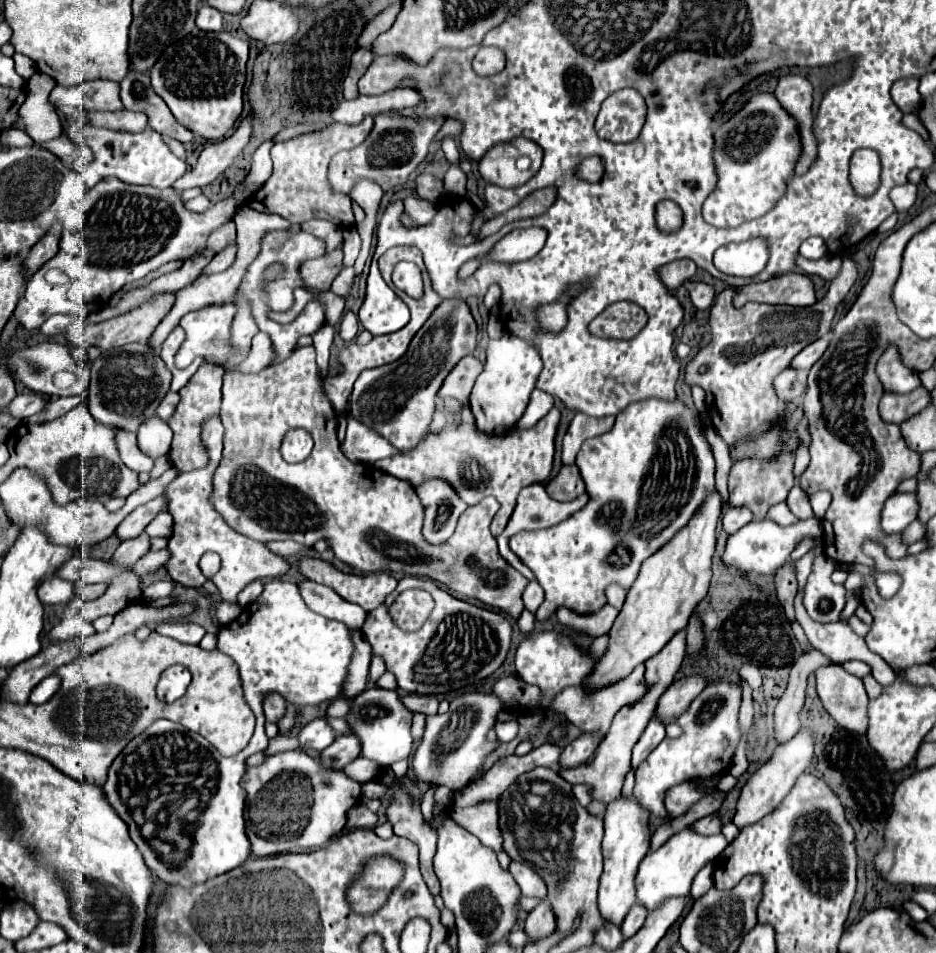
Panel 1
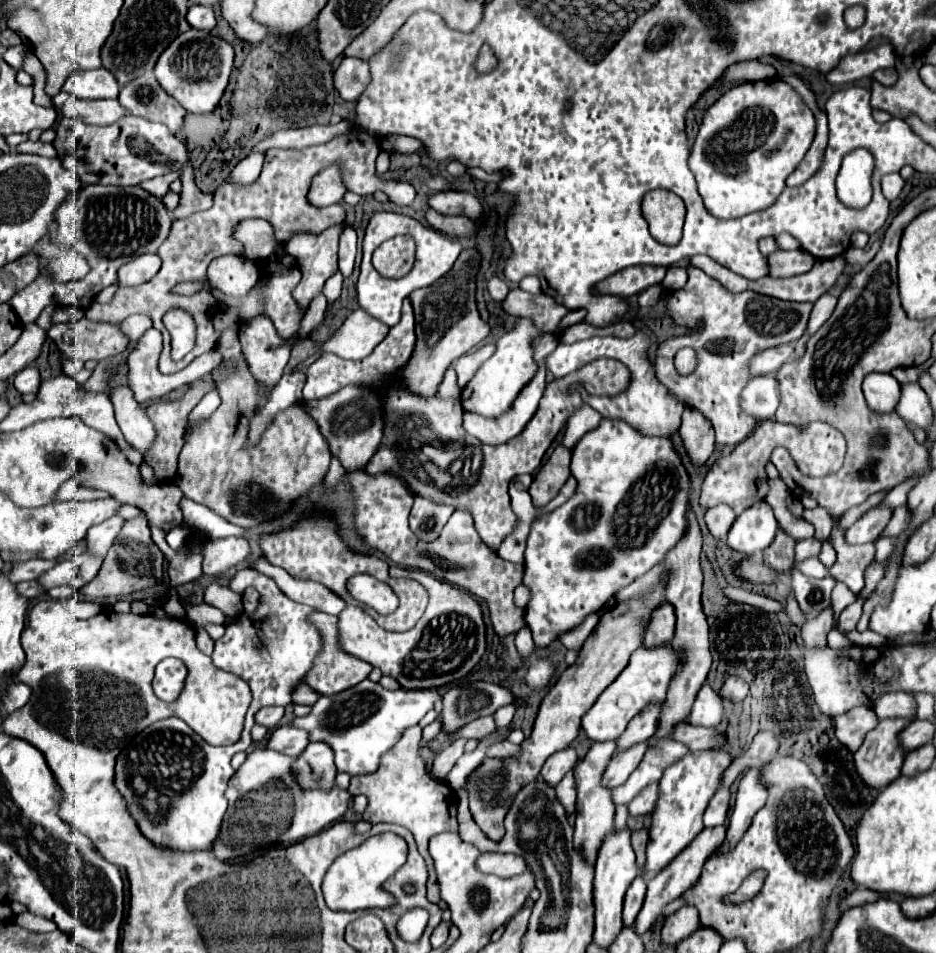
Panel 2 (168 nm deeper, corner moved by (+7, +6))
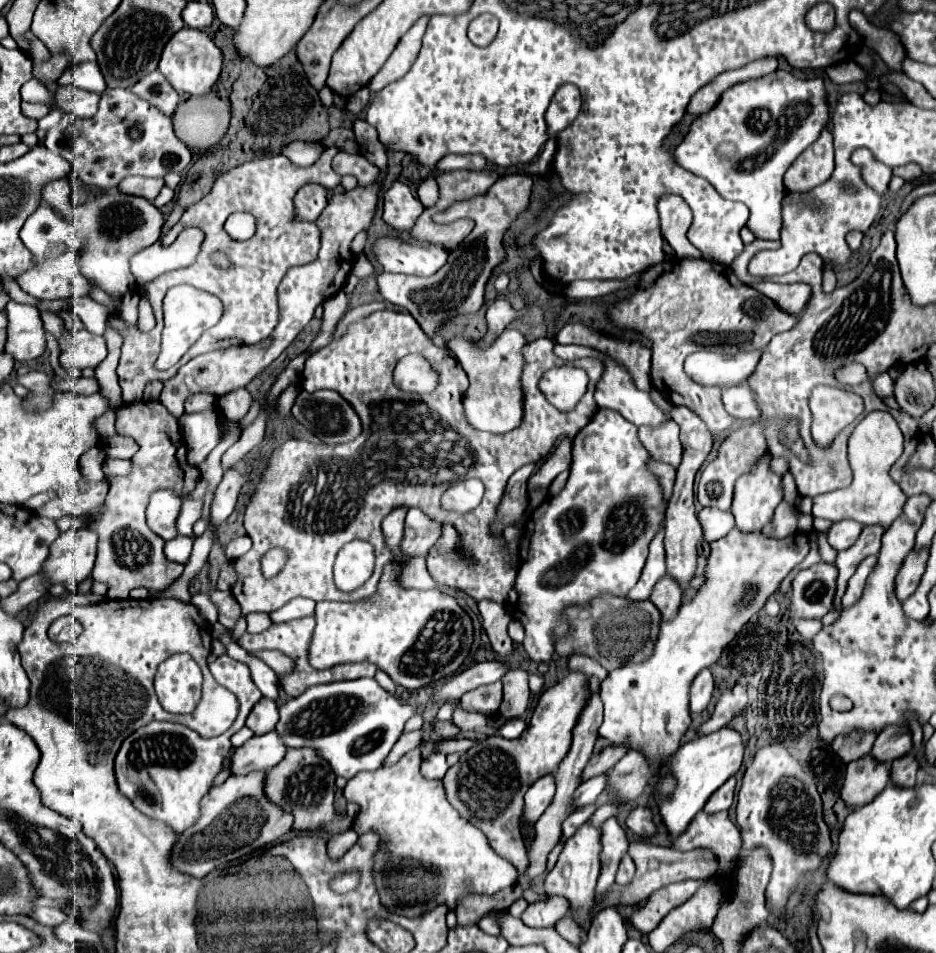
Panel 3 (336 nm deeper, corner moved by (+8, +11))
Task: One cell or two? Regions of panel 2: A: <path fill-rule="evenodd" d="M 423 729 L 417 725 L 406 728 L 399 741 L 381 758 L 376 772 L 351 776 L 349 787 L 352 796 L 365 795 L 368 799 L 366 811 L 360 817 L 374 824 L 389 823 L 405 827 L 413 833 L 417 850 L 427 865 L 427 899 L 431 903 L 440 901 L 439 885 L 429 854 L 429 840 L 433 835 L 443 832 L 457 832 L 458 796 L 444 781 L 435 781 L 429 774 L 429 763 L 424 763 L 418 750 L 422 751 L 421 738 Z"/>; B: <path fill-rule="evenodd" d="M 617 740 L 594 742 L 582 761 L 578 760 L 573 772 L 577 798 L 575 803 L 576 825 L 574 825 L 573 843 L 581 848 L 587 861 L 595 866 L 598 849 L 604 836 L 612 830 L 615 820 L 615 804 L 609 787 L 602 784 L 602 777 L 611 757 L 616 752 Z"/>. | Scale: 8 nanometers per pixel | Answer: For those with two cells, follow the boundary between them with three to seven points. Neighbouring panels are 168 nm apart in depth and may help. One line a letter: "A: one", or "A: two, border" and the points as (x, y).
A: one
B: one

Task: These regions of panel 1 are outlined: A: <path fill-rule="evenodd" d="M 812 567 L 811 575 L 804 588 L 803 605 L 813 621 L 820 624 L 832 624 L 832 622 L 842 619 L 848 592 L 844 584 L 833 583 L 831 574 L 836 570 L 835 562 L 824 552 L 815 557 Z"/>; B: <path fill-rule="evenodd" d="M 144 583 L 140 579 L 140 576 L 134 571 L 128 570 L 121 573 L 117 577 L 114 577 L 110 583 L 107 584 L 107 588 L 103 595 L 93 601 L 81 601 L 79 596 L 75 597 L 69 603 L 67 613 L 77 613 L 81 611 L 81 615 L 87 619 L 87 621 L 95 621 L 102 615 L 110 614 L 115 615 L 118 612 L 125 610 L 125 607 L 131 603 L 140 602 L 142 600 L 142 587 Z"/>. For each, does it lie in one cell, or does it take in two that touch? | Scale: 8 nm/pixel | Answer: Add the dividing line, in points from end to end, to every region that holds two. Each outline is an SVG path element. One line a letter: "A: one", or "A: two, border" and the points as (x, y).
A: one
B: one

